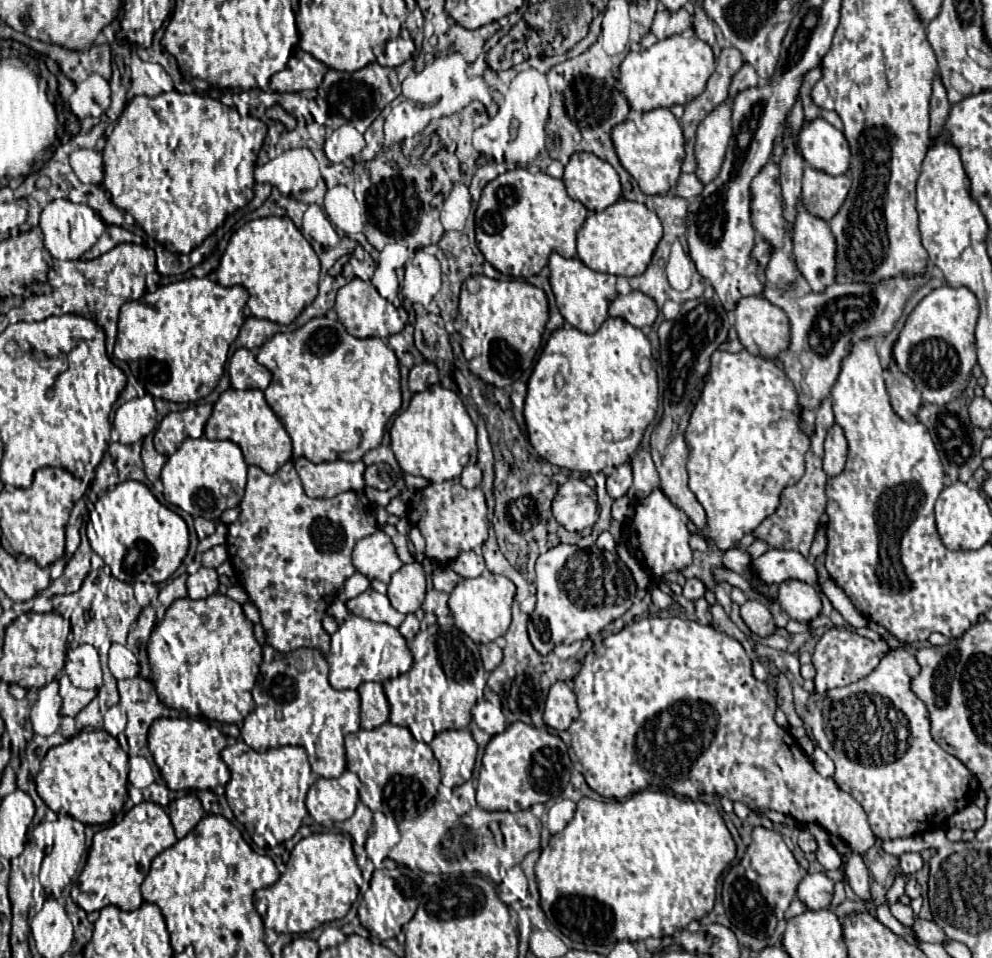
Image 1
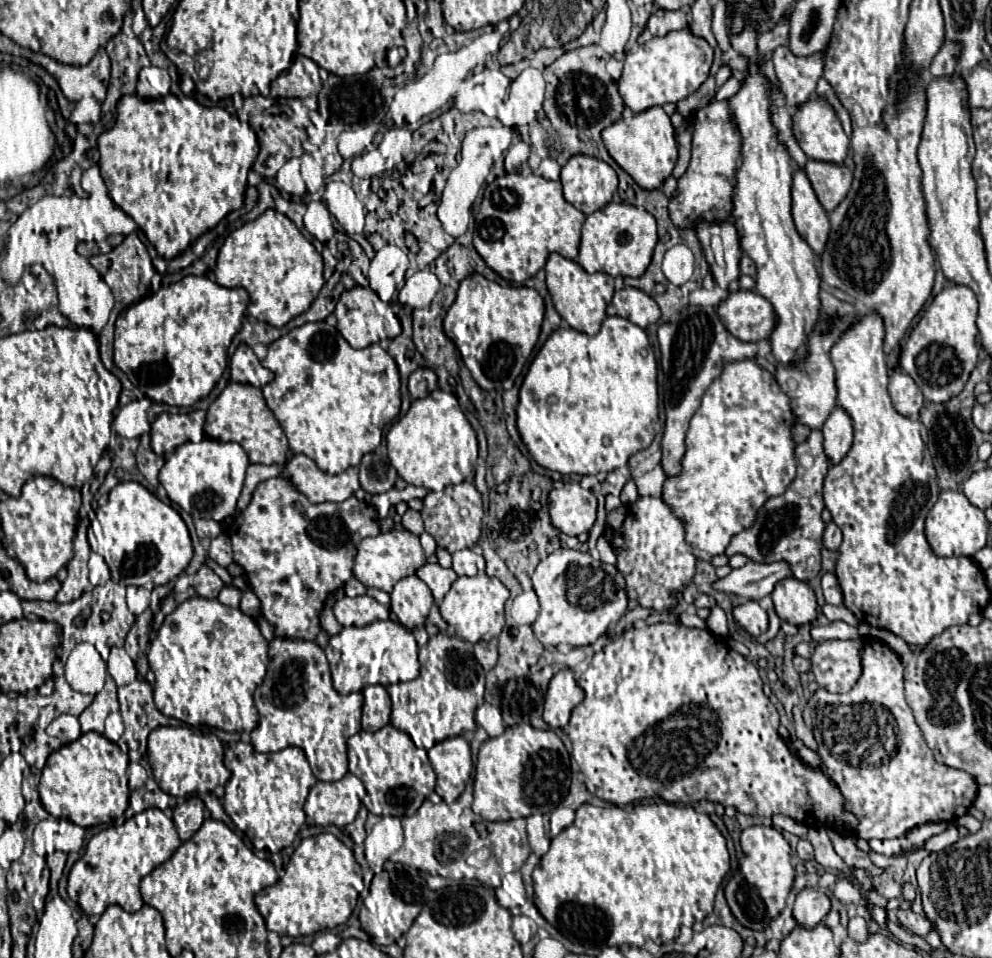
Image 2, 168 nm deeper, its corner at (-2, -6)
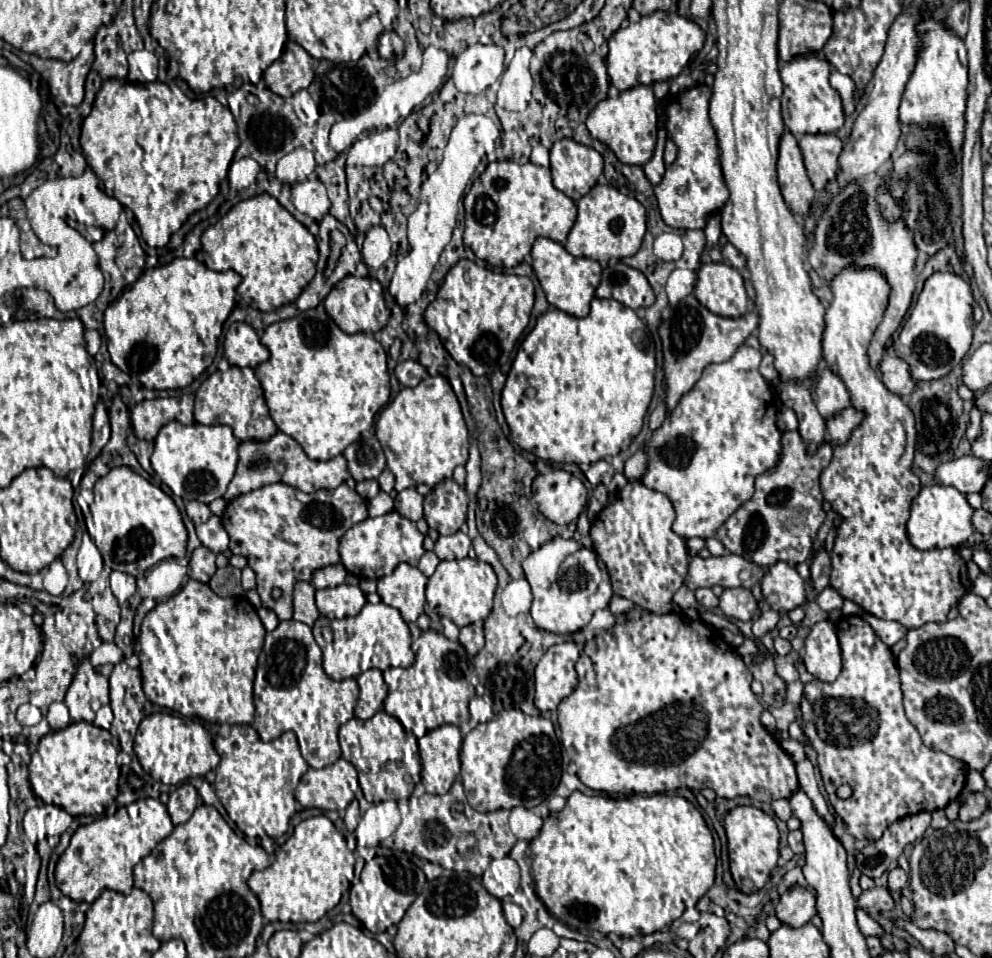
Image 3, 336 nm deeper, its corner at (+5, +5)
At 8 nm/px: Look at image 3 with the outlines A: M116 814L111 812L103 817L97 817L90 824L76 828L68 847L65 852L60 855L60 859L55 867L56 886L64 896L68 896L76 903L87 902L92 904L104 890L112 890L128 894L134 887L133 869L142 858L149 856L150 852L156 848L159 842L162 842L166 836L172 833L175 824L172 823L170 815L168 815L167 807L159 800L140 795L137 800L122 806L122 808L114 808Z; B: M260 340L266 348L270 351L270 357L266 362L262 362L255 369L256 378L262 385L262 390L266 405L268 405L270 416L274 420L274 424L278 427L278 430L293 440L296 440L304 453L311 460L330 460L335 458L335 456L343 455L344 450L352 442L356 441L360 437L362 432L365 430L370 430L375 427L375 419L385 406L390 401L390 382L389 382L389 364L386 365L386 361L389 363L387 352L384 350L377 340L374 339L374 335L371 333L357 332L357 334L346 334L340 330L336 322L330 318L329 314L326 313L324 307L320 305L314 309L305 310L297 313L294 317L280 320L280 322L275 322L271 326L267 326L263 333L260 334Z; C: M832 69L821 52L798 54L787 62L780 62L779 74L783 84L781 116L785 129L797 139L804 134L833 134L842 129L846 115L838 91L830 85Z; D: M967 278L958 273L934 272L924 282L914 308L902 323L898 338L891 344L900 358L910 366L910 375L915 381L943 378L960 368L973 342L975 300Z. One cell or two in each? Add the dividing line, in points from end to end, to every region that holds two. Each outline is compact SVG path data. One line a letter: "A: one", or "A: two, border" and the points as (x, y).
A: one
B: one
C: one
D: one

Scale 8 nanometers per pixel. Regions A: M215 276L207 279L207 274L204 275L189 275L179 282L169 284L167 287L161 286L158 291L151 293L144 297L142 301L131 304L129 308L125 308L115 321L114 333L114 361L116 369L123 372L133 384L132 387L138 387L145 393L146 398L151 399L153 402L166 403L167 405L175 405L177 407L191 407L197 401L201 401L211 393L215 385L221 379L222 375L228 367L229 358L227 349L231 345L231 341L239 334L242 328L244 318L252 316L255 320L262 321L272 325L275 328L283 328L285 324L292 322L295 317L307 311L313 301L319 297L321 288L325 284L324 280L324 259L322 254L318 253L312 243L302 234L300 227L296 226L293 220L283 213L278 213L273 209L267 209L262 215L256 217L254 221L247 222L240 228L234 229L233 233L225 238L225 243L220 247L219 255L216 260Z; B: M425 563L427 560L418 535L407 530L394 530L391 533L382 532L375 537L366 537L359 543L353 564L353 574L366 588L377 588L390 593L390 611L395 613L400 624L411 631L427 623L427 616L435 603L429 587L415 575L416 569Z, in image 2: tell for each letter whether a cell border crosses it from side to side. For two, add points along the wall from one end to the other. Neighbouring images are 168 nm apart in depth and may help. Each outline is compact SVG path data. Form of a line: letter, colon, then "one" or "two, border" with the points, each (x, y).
A: two, border (212, 278), (223, 287), (246, 290), (249, 296), (247, 314)
B: two, border (414, 574), (408, 574), (400, 579), (392, 587), (390, 594)

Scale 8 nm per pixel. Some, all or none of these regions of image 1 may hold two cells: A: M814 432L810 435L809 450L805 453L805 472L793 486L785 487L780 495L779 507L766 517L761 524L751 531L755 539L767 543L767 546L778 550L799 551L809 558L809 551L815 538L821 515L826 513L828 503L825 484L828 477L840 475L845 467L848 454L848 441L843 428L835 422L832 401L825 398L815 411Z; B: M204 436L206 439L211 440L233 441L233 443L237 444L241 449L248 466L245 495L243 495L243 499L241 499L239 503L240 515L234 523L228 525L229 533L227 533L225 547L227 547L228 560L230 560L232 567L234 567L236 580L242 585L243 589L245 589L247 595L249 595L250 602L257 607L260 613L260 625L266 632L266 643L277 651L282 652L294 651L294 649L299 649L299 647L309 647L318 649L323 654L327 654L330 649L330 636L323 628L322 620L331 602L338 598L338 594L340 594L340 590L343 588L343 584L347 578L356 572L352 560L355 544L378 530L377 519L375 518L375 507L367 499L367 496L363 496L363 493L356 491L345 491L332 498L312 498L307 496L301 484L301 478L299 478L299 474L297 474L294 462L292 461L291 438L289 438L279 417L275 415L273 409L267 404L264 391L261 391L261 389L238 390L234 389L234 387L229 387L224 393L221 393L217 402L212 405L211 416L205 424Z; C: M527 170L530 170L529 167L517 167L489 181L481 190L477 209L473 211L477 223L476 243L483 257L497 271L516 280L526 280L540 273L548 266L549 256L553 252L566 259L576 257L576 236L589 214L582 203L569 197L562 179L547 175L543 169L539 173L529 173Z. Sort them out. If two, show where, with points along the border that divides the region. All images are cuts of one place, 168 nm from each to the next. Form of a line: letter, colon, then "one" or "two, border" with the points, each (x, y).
A: two, border (835, 423), (826, 431), (823, 441), (821, 463), (822, 469), (828, 476)
B: two, border (291, 460), (287, 460), (272, 473), (266, 472), (255, 464), (248, 466)
C: one

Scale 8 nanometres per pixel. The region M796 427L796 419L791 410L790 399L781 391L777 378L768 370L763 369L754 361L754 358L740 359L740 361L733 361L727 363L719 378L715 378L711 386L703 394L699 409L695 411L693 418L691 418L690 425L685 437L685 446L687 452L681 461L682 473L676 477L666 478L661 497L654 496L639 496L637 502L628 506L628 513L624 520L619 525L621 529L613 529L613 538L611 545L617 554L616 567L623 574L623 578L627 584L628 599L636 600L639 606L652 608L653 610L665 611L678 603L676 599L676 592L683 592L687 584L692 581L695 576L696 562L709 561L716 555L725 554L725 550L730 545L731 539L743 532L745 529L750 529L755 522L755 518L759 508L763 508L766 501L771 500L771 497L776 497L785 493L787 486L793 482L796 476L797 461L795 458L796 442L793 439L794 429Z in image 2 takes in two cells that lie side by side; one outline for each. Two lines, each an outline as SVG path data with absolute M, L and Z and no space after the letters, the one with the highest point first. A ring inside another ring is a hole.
M754 358L727 363L719 378L703 394L699 409L691 418L685 437L687 452L681 461L682 473L666 478L662 499L684 522L685 540L697 560L711 562L712 557L725 554L731 539L750 529L759 508L766 501L785 493L796 476L796 442L793 439L796 419L790 399L781 391L777 378L763 369Z
M639 496L637 502L628 506L628 513L619 525L621 529L613 529L611 545L617 554L616 567L623 574L627 584L628 599L636 600L639 606L665 611L678 603L676 592L683 592L687 584L695 576L697 559L691 547L685 540L684 522L676 517L673 510L668 507L662 497Z

